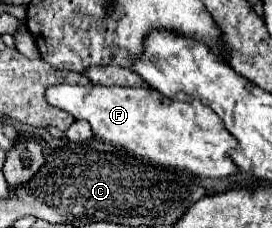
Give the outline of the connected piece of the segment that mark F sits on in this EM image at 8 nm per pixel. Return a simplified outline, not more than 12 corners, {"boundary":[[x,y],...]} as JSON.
{"boundary":[[53,85],[95,137],[197,177],[237,173],[239,145],[183,93]]}

